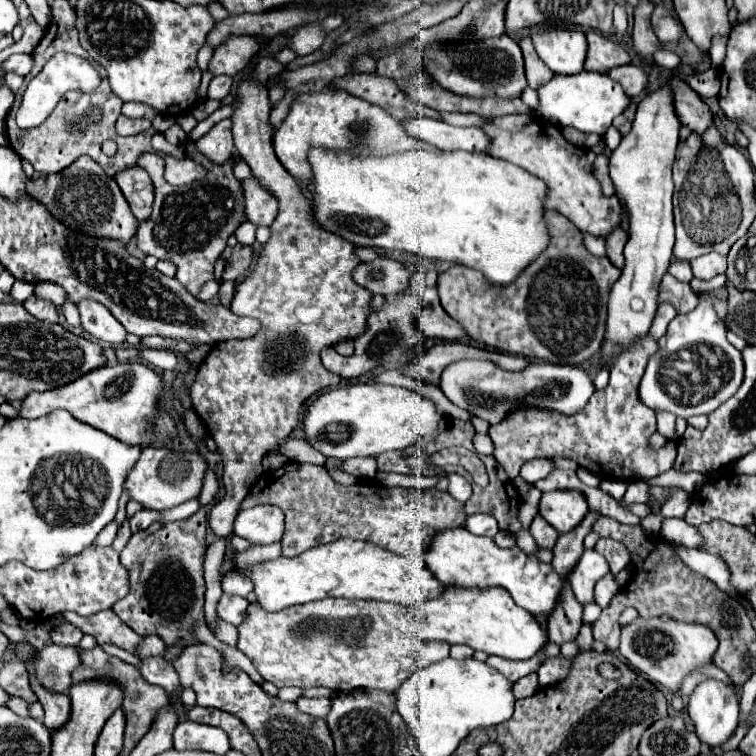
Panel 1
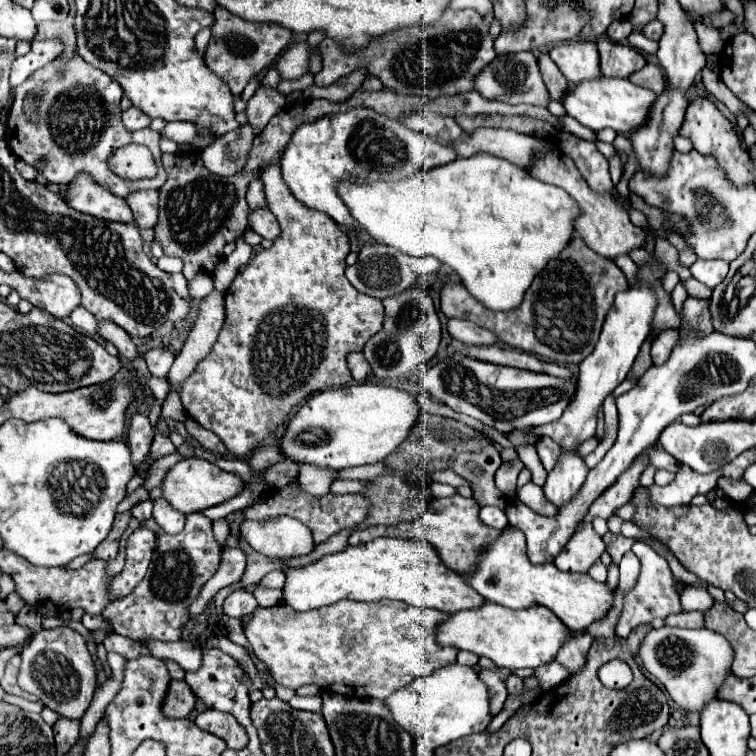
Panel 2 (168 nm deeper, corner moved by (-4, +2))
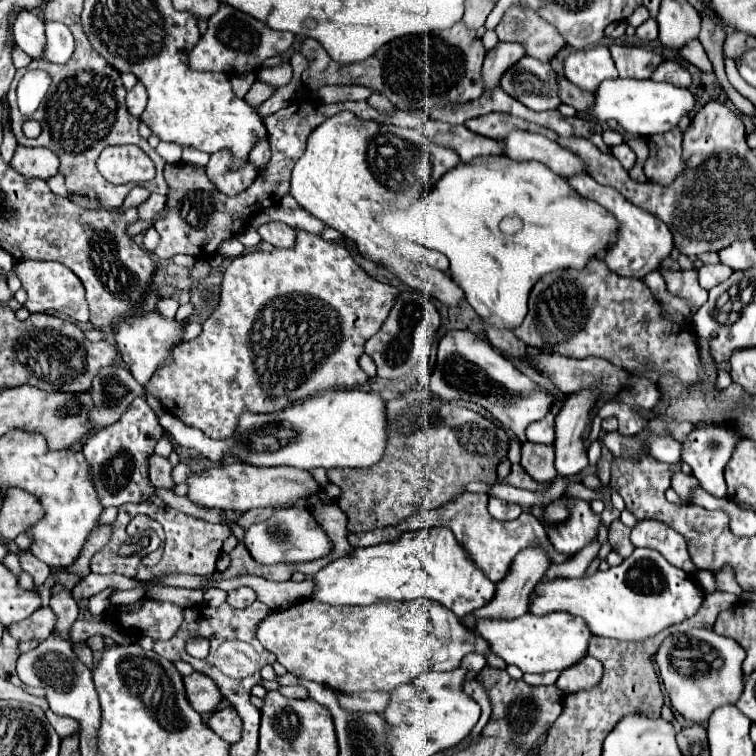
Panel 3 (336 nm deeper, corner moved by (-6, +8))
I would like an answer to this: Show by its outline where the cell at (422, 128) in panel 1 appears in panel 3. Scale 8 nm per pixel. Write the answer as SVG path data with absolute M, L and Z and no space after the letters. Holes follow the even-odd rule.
M514 130L508 134L504 144L506 144L506 156L510 156L514 160L542 162L564 178L586 172L586 164L580 160L580 156L576 156L568 148L560 146L558 142L548 140L542 134Z

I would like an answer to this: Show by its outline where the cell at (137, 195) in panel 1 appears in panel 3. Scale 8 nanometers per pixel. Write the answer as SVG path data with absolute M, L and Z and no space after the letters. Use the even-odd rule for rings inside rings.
M152 194L144 204L138 206L138 214L142 220L152 220L166 204L166 196L162 194Z

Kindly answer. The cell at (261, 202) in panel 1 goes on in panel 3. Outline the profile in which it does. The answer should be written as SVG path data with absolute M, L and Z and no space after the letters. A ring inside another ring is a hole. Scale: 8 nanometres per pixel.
M266 222L258 228L258 234L274 248L290 248L296 242L296 230L292 230L284 222Z

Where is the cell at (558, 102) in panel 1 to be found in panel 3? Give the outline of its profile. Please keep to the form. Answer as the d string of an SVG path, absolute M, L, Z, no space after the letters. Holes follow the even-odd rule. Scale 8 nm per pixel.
M604 80L596 90L596 106L592 108L592 118L606 122L614 118L626 132L648 138L650 134L662 134L678 126L680 118L694 110L696 98L688 88L674 84L660 84L654 80Z

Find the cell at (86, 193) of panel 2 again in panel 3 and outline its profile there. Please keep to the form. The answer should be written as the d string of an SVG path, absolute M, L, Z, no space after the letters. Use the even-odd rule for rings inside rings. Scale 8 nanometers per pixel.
M142 186L132 188L132 190L128 192L128 196L126 196L124 204L122 204L122 210L130 208L130 206L140 206L140 204L142 204L142 202L144 202L148 196L150 196L150 192L148 192L146 188L142 188Z

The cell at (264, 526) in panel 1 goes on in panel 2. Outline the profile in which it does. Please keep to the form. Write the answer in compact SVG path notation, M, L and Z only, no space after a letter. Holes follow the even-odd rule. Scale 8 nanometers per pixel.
M272 518L266 522L244 520L240 536L260 554L268 558L304 556L312 552L312 534L296 518Z

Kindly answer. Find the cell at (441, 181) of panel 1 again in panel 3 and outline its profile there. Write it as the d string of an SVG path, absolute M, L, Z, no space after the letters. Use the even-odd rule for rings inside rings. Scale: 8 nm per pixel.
M478 156L468 164L460 164L454 170L450 170L448 174L444 174L444 178L440 178L438 186L434 186L426 196L422 196L420 200L416 200L410 208L406 210L394 210L394 212L386 212L378 216L378 222L388 228L392 234L404 234L404 238L422 244L424 248L430 250L438 250L442 252L448 260L450 260L450 276L452 280L464 290L468 304L474 308L474 312L478 314L478 318L486 324L486 326L494 326L494 328L502 328L502 330L516 330L524 316L526 316L526 302L528 302L528 294L534 288L534 284L548 272L554 270L564 270L564 268L576 268L582 270L590 258L598 258L602 256L610 246L614 246L614 242L618 240L618 220L600 204L590 202L588 198L580 198L578 192L574 192L574 188L568 184L566 178L554 174L546 164L542 162L516 162L508 156Z

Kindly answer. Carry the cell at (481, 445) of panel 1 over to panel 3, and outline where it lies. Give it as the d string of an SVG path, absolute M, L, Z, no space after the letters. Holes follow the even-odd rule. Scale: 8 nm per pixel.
M534 442L522 444L522 468L538 482L552 480L556 476L554 470L554 446L542 446Z

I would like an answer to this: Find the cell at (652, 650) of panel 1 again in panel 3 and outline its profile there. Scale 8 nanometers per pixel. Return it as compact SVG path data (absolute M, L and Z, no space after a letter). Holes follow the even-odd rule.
M694 628L686 636L668 636L656 652L656 664L672 706L694 724L708 722L718 706L736 704L742 696L744 650L738 642L716 632Z

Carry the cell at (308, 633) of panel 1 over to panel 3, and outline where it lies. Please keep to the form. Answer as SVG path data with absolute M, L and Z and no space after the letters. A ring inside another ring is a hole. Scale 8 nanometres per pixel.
M306 600L284 612L270 612L258 626L258 640L266 650L276 654L278 662L290 674L324 684L336 692L364 692L364 690L390 692L396 686L404 682L412 682L414 678L430 670L436 672L454 670L458 668L460 660L470 652L486 656L488 666L506 668L506 662L502 662L496 654L492 654L488 642L482 636L472 634L468 628L462 626L460 620L450 622L450 610L430 600L378 602L374 606L322 606L322 602Z

